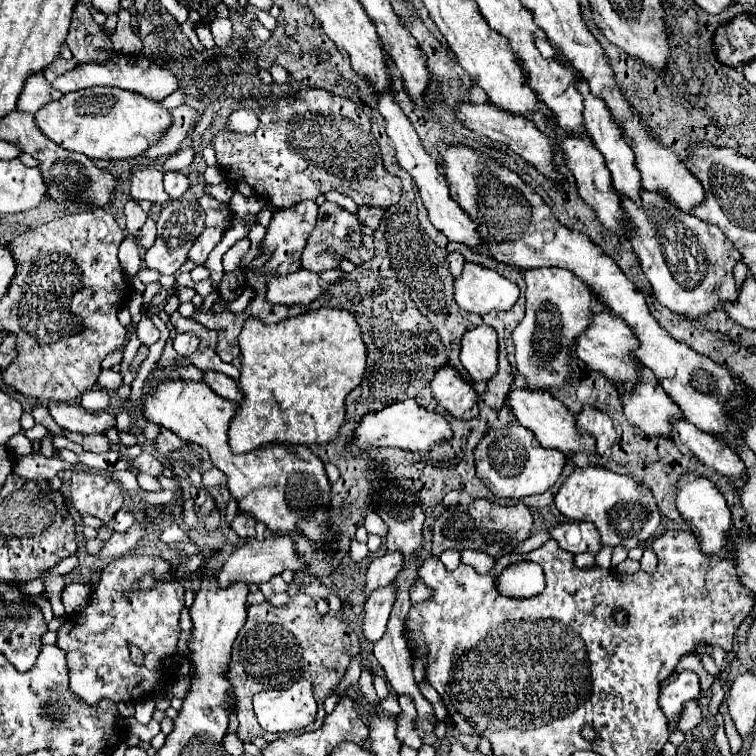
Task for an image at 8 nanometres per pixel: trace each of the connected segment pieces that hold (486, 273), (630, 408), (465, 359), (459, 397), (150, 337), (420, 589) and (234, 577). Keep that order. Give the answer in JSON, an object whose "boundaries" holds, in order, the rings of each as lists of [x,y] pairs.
{"boundaries":[[[[466,263],[462,275],[454,281],[454,299],[468,313],[488,315],[488,313],[492,313],[492,309],[494,311],[510,311],[518,301],[518,295],[520,295],[520,289],[516,283],[502,277],[498,271],[478,265],[478,263]]],[[[642,369],[642,375],[642,381],[632,393],[620,389],[624,415],[630,425],[642,429],[650,437],[672,439],[672,419],[682,419],[680,407],[676,407],[668,393],[664,393],[650,369]]],[[[488,325],[474,327],[464,333],[460,361],[472,381],[486,383],[498,369],[498,337]]],[[[444,365],[434,373],[434,379],[430,381],[432,395],[450,415],[456,419],[474,419],[478,417],[478,405],[476,405],[476,391],[468,381],[462,379],[462,375],[450,367]]],[[[142,317],[142,321],[138,323],[138,339],[144,343],[144,345],[154,345],[158,339],[160,339],[160,331],[158,327],[148,319],[148,317]]],[[[418,579],[416,585],[412,585],[412,607],[422,603],[422,601],[426,601],[426,599],[430,599],[432,595],[434,595],[434,589]]],[[[274,535],[272,539],[264,539],[264,541],[258,541],[258,539],[248,539],[240,549],[236,549],[222,565],[220,573],[218,573],[218,583],[222,587],[234,583],[234,581],[246,581],[246,583],[264,583],[264,581],[270,581],[272,577],[280,575],[282,571],[286,569],[292,569],[292,571],[300,571],[308,567],[308,563],[298,555],[296,551],[296,545],[292,541],[290,535]]]]}

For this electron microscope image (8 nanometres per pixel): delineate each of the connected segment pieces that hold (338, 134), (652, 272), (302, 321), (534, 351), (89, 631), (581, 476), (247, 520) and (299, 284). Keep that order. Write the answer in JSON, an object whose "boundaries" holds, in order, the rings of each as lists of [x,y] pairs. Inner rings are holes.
{"boundaries":[[[[302,89],[296,93],[296,99],[286,99],[284,95],[280,95],[274,101],[260,103],[258,99],[248,97],[238,107],[256,111],[260,125],[254,135],[236,135],[220,131],[212,141],[216,149],[216,161],[222,167],[224,177],[232,185],[244,181],[258,197],[264,197],[270,205],[278,209],[292,207],[306,199],[316,199],[318,195],[328,193],[332,189],[352,197],[358,205],[386,209],[398,203],[402,183],[396,175],[384,169],[376,137],[370,131],[370,121],[352,99],[338,97],[324,89]]],[[[642,191],[640,207],[630,199],[622,199],[622,207],[634,227],[628,231],[628,239],[640,257],[642,271],[650,281],[656,299],[664,307],[676,315],[698,319],[722,309],[724,303],[736,301],[738,289],[732,269],[742,257],[718,227],[704,223],[694,215],[682,213],[660,193]]],[[[322,307],[318,311],[288,317],[276,325],[264,325],[258,317],[250,317],[240,333],[240,349],[242,369],[238,385],[244,391],[244,401],[238,405],[228,431],[234,453],[248,453],[274,441],[290,445],[318,445],[328,443],[338,435],[338,429],[344,423],[344,399],[352,389],[360,387],[366,371],[366,345],[354,313]]],[[[560,267],[526,269],[524,281],[528,307],[524,319],[512,333],[516,345],[516,371],[524,377],[526,387],[532,391],[560,387],[568,381],[568,377],[572,377],[572,369],[568,369],[572,345],[592,323],[592,291],[574,273]]],[[[130,555],[112,559],[102,569],[102,579],[92,591],[88,605],[82,611],[70,615],[68,621],[58,629],[56,645],[66,651],[70,689],[88,705],[96,705],[102,699],[110,699],[114,703],[136,703],[140,701],[140,697],[152,697],[156,689],[162,689],[170,683],[162,679],[172,679],[166,659],[176,655],[176,643],[180,639],[180,609],[184,607],[184,585],[180,581],[162,581],[160,585],[152,585],[152,589],[128,589],[128,585],[132,585],[136,577],[142,577],[144,573],[168,573],[168,569],[172,569],[172,565],[166,559],[152,555]],[[130,643],[142,649],[142,667],[136,667],[130,661]]],[[[576,467],[558,489],[554,505],[568,519],[592,521],[600,531],[602,545],[610,547],[624,545],[626,549],[632,549],[638,541],[652,537],[660,523],[660,511],[652,491],[646,485],[636,483],[632,477],[618,475],[604,467]]],[[[238,513],[236,517],[234,517],[234,521],[230,523],[230,527],[236,531],[236,535],[238,537],[254,537],[256,535],[256,531],[254,531],[254,527],[256,527],[256,519],[250,515],[250,513]]],[[[300,269],[286,277],[268,279],[266,285],[268,285],[266,299],[270,303],[282,303],[282,305],[308,307],[322,293],[326,293],[326,289],[320,283],[320,275],[306,269]]]]}

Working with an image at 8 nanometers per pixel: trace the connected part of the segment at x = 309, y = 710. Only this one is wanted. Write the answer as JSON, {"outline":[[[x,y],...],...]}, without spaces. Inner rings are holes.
{"outline":[[[298,681],[284,691],[256,695],[256,719],[268,733],[300,733],[316,717],[312,685]]]}

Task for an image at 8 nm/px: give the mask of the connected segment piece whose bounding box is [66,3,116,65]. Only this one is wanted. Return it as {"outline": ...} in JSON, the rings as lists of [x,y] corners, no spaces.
{"outline":[[[76,5],[74,17],[70,23],[70,31],[66,37],[66,45],[72,51],[78,65],[84,61],[104,61],[104,57],[112,57],[114,45],[106,33],[94,23],[88,7]]]}

